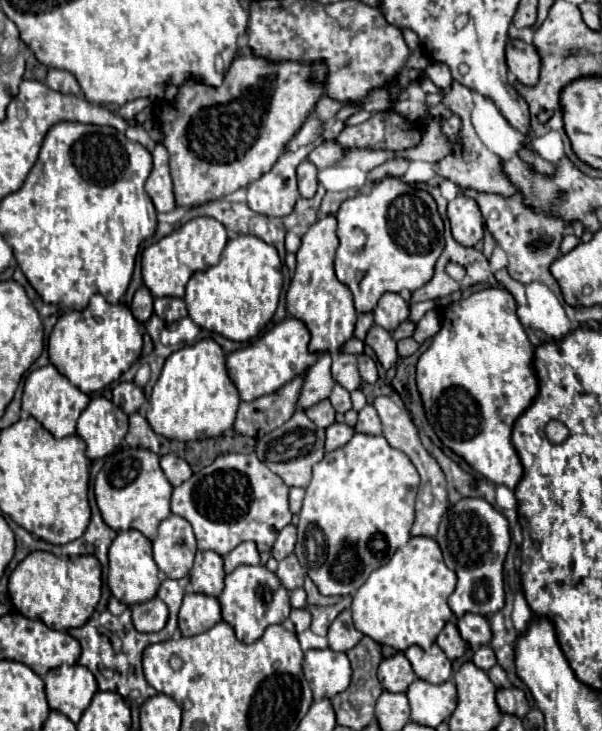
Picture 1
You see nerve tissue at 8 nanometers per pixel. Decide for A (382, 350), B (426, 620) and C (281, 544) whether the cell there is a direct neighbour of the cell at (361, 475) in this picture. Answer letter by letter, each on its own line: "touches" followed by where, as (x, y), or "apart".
A: apart
B: touches (381, 565)
C: touches (296, 539)

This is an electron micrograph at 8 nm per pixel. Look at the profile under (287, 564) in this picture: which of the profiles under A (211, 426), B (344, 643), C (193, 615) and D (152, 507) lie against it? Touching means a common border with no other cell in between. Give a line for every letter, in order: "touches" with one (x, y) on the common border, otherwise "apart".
A: apart
B: apart
C: apart
D: apart

